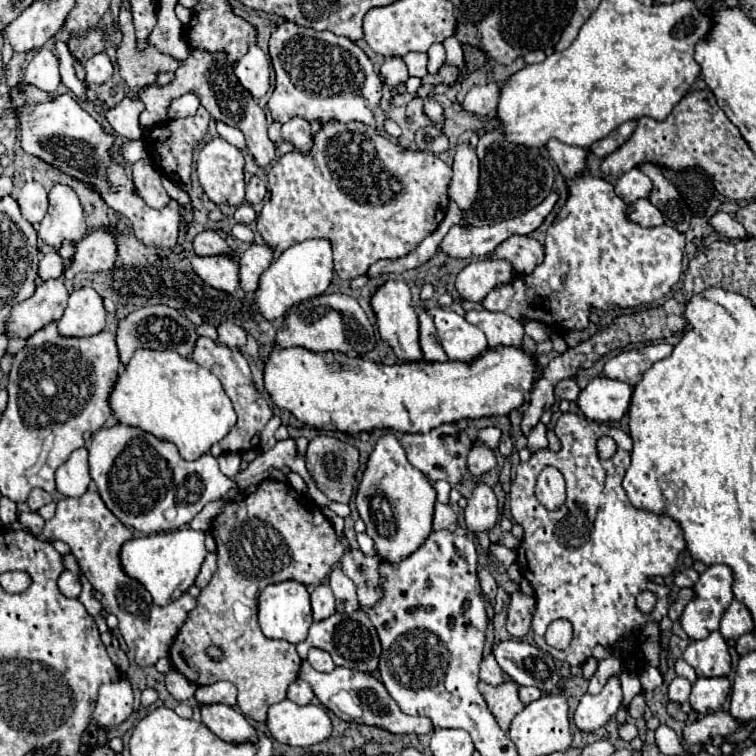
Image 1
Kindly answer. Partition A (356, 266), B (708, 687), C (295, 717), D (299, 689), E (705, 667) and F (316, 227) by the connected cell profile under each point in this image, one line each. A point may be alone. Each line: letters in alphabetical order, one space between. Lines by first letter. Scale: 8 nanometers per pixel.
A F
B
C
D
E

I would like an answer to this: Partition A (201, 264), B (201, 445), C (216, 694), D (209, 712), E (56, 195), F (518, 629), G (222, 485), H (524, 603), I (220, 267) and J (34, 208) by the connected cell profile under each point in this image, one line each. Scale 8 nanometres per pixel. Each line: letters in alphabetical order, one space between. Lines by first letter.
A I
B
C
D
E
F H
G
J

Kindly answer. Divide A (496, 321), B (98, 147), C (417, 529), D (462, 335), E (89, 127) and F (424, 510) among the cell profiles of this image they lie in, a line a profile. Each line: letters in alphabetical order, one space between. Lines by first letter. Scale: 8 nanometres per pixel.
A
B E
C F
D

